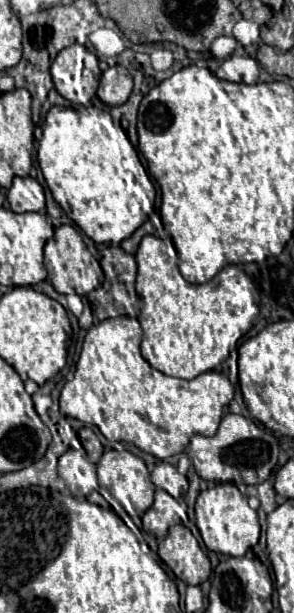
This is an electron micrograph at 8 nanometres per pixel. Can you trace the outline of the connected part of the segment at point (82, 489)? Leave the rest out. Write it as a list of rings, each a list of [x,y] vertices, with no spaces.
[[[69,449],[59,457],[59,477],[77,499],[99,489],[97,467],[87,459],[84,449]]]

